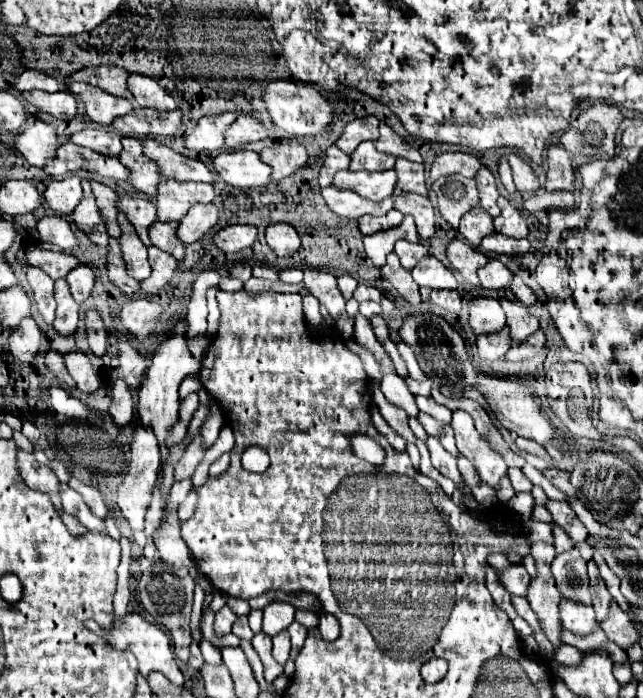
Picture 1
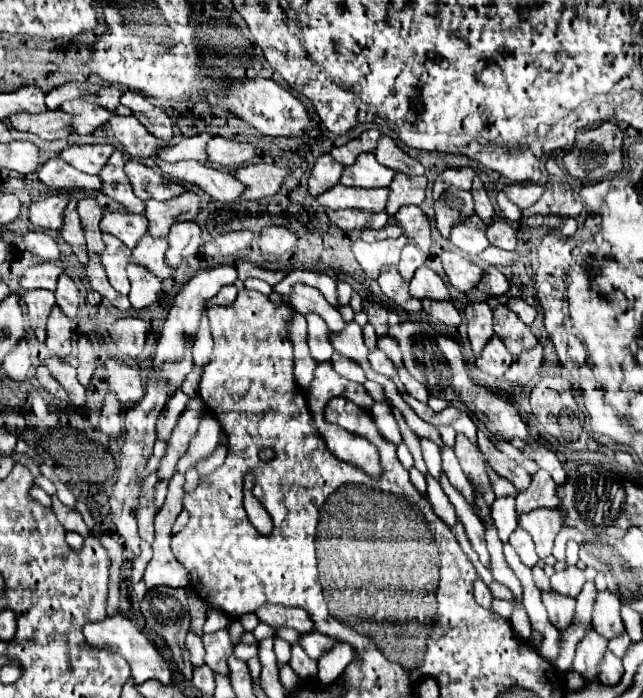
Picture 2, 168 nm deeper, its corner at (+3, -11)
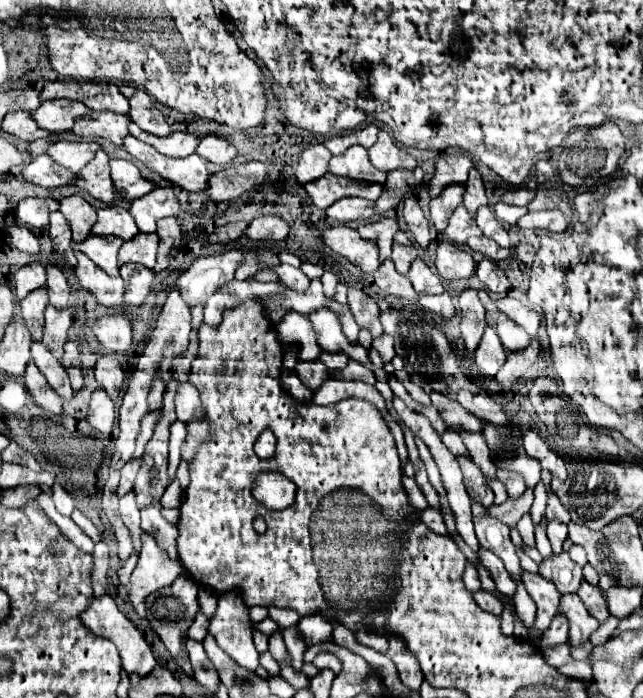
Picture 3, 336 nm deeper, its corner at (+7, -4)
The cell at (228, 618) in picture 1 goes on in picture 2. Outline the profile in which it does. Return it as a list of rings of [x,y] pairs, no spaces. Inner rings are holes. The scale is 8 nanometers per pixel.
[[[221,629],[211,635],[203,635],[203,645],[205,645],[205,663],[215,671],[225,677],[229,677],[229,667],[227,667],[227,657],[233,655],[233,645],[229,639],[229,631]]]

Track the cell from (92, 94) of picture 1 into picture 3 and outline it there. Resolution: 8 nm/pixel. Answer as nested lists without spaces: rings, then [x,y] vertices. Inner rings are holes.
[[[47,100],[43,102],[37,112],[33,112],[33,118],[41,128],[49,132],[69,132],[79,116],[85,116],[89,108],[75,100]]]

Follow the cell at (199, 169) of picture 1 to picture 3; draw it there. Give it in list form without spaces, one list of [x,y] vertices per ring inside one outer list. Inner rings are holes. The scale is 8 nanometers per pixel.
[[[111,160],[113,184],[117,184],[123,200],[135,200],[157,188],[155,182],[141,176],[139,168],[129,160]]]

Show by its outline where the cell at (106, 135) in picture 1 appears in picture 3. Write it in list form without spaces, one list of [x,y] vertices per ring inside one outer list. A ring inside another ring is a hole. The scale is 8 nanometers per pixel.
[[[55,142],[49,146],[47,154],[71,172],[81,172],[95,156],[101,146],[97,142]]]

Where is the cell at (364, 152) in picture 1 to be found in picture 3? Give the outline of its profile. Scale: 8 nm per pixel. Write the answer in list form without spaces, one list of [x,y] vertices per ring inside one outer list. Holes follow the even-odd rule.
[[[353,146],[345,154],[333,156],[329,164],[329,172],[335,176],[347,176],[347,178],[367,180],[377,184],[385,184],[385,176],[387,176],[385,172],[373,168],[367,150],[361,146]]]

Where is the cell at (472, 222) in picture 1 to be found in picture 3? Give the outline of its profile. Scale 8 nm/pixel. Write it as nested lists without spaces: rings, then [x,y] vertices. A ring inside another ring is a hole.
[[[461,206],[453,212],[453,216],[449,218],[449,224],[445,228],[445,236],[451,240],[451,242],[457,242],[457,244],[465,244],[471,236],[475,234],[481,234],[479,226],[475,224],[475,220],[469,216],[467,208]]]

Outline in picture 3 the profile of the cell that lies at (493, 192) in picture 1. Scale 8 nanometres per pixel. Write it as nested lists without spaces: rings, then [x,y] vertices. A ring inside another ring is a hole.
[[[473,168],[473,172],[469,172],[469,180],[465,184],[465,194],[463,194],[463,204],[465,208],[469,210],[471,216],[477,214],[477,208],[487,204],[487,198],[485,198],[485,188],[483,188],[483,180],[481,180],[481,174]]]

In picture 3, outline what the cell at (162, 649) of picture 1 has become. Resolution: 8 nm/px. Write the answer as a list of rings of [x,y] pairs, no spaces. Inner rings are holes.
[[[105,594],[105,596],[101,596],[101,598],[93,598],[91,608],[87,608],[85,612],[81,612],[81,622],[83,622],[93,634],[111,640],[111,642],[117,646],[117,650],[119,650],[119,654],[121,654],[121,660],[123,660],[123,668],[125,668],[129,674],[145,676],[145,674],[149,674],[149,672],[157,666],[157,658],[153,656],[151,646],[147,644],[147,640],[143,638],[141,631],[137,630],[137,628],[133,626],[133,622],[119,610],[117,602],[115,602],[109,594]]]

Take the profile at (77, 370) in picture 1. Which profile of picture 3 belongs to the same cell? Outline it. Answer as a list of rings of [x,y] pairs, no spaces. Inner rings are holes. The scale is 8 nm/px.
[[[31,342],[31,358],[37,364],[37,368],[45,374],[47,382],[57,390],[57,394],[65,400],[73,398],[75,390],[69,384],[69,376],[61,364],[41,342]]]

